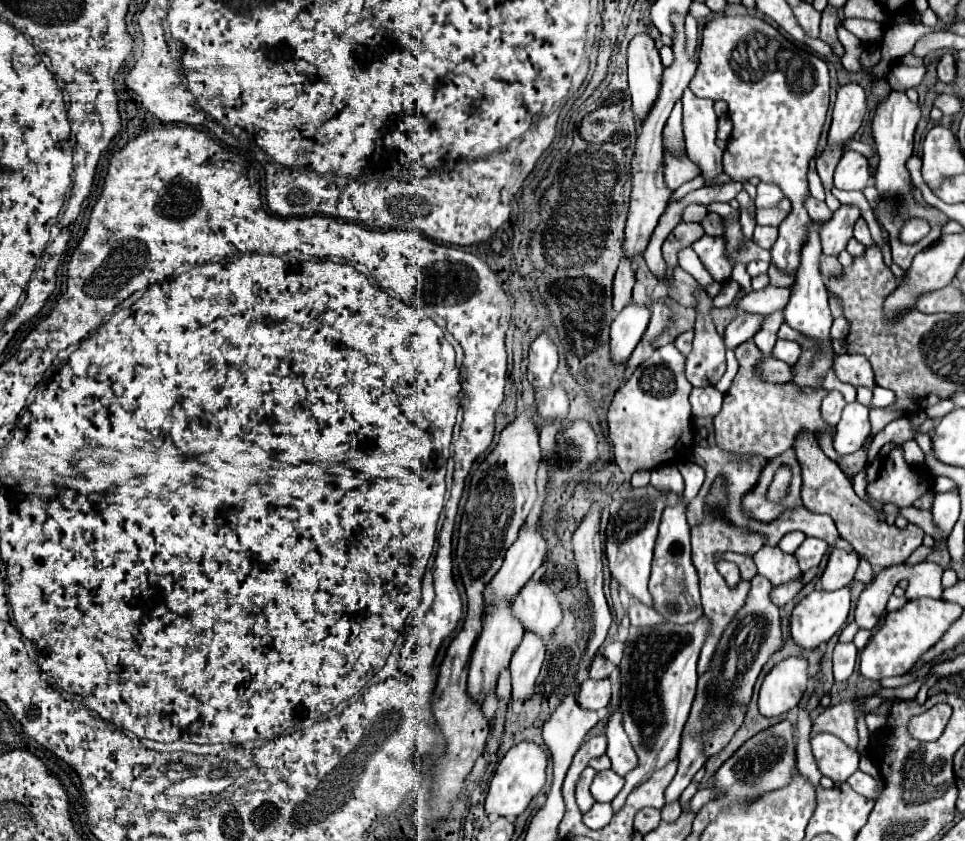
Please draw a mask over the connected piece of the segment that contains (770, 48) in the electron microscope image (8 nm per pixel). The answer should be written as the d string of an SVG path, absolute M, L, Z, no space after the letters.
M720 16L720 18L714 18L710 22L704 24L702 28L702 44L700 44L700 52L698 52L698 70L694 74L694 78L690 80L688 88L700 96L700 98L712 98L712 100L724 100L728 104L728 114L734 122L734 130L732 130L732 138L728 140L728 146L726 146L726 152L724 152L724 172L732 176L732 180L750 180L752 176L758 176L762 182L774 182L782 188L784 196L792 202L792 216L786 216L786 220L783 220L778 227L778 240L776 244L770 248L770 264L778 266L780 272L784 274L792 274L796 272L798 264L800 264L800 250L802 250L802 244L806 240L806 226L810 224L810 216L806 214L806 208L804 208L804 200L808 196L808 180L806 180L806 172L808 172L808 162L810 158L816 154L816 148L818 148L818 140L820 140L820 132L822 132L822 126L824 126L824 120L826 120L826 112L828 112L830 102L830 75L828 66L822 58L818 58L816 54L808 52L808 50L800 50L796 44L788 42L774 26L770 26L766 20L762 18L756 18L756 16Z

